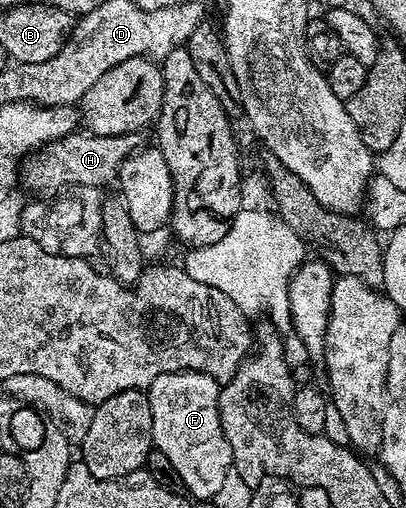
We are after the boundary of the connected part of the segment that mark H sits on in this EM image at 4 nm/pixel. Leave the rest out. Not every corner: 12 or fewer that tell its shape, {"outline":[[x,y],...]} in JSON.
{"outline":[[84,131],[33,150],[19,166],[33,195],[97,187],[142,148],[141,133]]}

